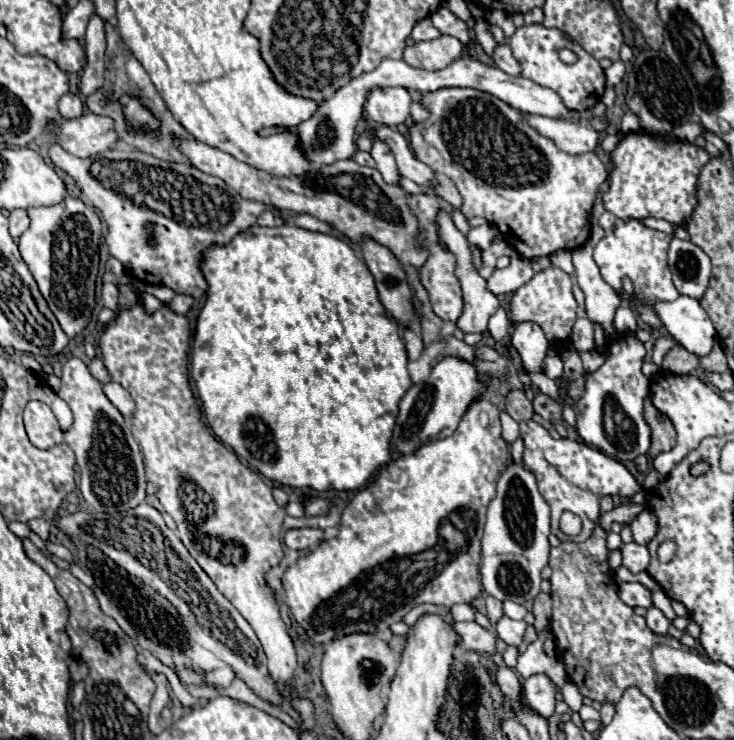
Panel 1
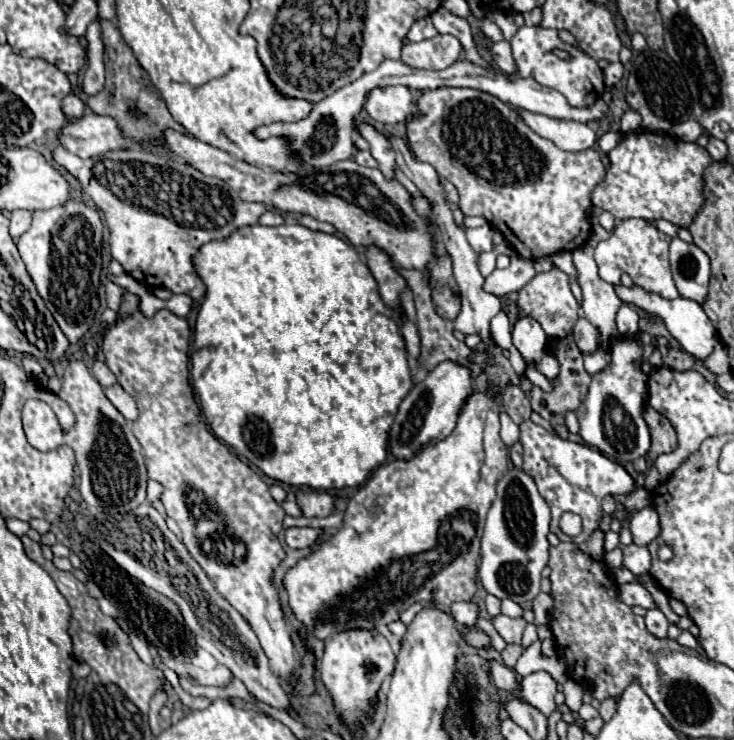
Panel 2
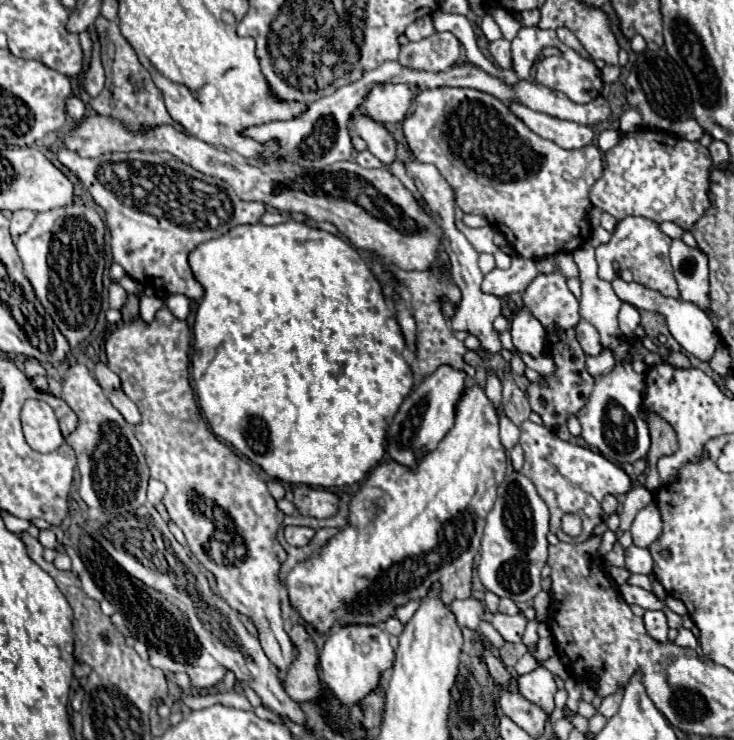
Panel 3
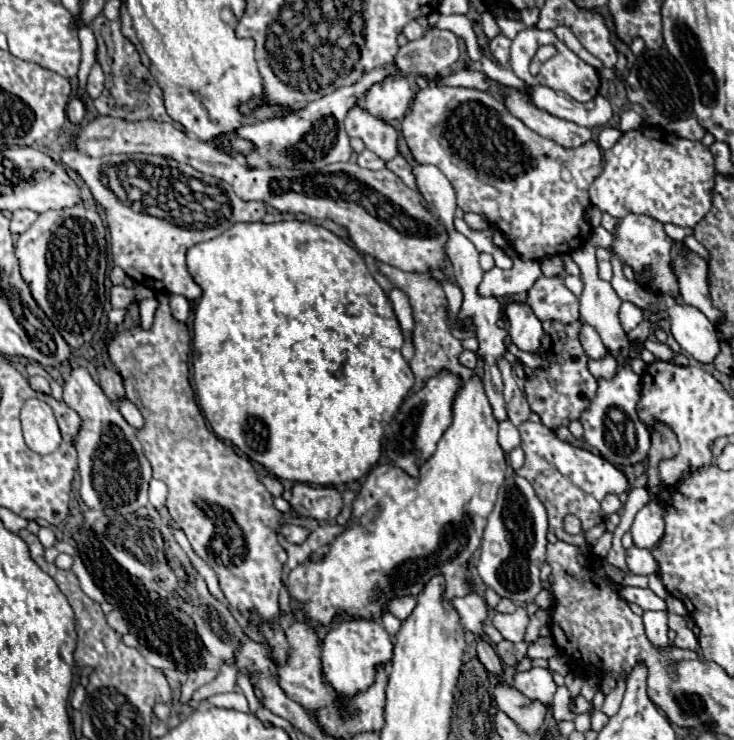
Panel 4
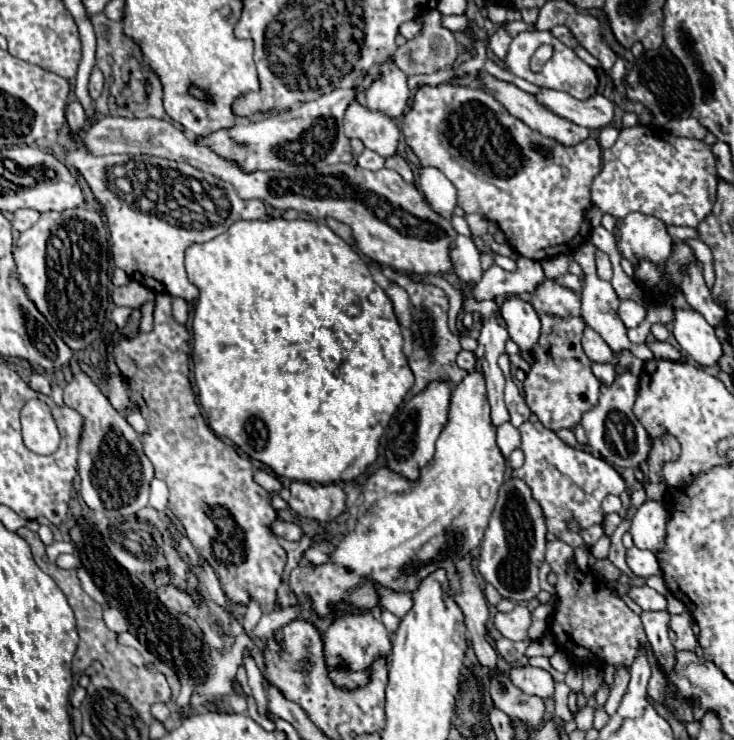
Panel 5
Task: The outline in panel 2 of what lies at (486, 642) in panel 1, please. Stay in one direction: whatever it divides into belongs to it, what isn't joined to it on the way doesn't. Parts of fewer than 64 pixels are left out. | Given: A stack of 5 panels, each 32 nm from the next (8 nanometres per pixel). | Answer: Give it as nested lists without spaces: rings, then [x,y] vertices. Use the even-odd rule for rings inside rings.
[[[458,626],[458,628],[464,634],[464,640],[468,646],[478,648],[478,650],[480,648],[484,648],[484,650],[492,648],[492,638],[486,632],[482,632],[478,626]]]

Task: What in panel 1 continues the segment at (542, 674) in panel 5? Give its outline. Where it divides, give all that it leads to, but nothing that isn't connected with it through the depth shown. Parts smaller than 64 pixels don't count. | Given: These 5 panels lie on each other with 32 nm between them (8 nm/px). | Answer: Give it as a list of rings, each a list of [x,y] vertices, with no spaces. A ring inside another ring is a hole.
[[[542,674],[538,676],[530,676],[524,682],[524,698],[530,702],[530,706],[544,716],[546,720],[554,714],[554,706],[556,706],[556,686]]]

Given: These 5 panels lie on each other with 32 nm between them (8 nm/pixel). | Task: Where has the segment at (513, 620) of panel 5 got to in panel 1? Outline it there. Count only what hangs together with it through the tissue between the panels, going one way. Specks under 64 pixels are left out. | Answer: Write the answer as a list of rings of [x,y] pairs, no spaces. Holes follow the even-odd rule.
[[[504,616],[498,626],[496,626],[496,632],[498,636],[510,644],[510,646],[518,646],[524,642],[524,636],[526,636],[526,628],[528,624],[524,620],[510,620],[508,616]]]

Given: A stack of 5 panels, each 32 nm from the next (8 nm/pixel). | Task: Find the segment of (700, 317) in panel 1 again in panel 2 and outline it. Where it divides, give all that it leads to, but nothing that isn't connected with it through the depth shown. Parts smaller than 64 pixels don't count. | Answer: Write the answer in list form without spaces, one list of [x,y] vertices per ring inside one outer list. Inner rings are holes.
[[[616,286],[616,294],[620,296],[622,302],[628,302],[628,304],[634,304],[634,302],[636,302],[638,308],[646,308],[646,312],[652,312],[652,314],[656,314],[658,318],[662,318],[664,324],[666,324],[666,328],[668,328],[668,332],[678,340],[678,344],[680,344],[688,354],[692,354],[692,356],[704,360],[704,358],[710,356],[710,352],[714,350],[714,344],[718,342],[716,330],[714,330],[710,318],[706,316],[706,312],[702,310],[702,306],[696,304],[694,300],[688,300],[688,298],[682,298],[682,296],[676,298],[676,300],[664,300],[664,298],[660,298],[660,296],[656,296],[656,294],[640,294],[640,296],[636,296],[636,300],[634,300],[634,286],[632,286],[632,288]]]

